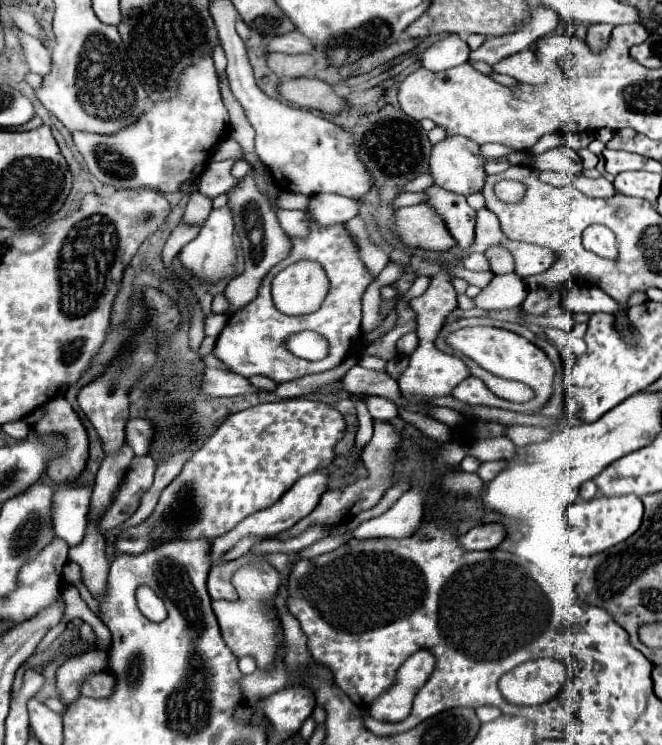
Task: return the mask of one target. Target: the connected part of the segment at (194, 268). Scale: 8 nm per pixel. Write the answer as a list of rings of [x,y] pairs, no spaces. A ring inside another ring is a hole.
[[[227,203],[225,207],[213,209],[201,229],[201,233],[197,235],[197,239],[193,239],[191,243],[187,243],[181,253],[179,259],[181,263],[191,269],[191,273],[205,277],[207,281],[217,281],[225,275],[235,275],[235,245],[233,245],[233,219],[231,219],[231,205]]]

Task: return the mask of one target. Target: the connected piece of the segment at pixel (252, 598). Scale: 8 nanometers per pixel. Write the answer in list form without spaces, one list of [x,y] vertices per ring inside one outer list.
[[[255,561],[250,564],[239,567],[239,571],[235,571],[233,575],[233,587],[239,593],[239,601],[237,603],[227,603],[223,601],[223,606],[216,606],[216,601],[211,601],[211,607],[219,627],[221,627],[221,635],[227,643],[227,647],[237,655],[253,655],[257,659],[257,667],[259,669],[267,669],[273,661],[277,643],[279,643],[279,635],[281,635],[281,625],[277,619],[277,613],[273,611],[273,595],[277,593],[279,587],[279,573],[277,569],[264,561]]]

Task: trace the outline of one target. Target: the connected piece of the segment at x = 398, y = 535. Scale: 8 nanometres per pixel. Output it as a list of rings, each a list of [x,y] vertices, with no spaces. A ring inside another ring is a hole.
[[[411,489],[401,495],[401,499],[383,515],[361,523],[353,537],[357,539],[371,539],[371,537],[391,537],[391,539],[405,539],[417,535],[423,517],[423,491]]]

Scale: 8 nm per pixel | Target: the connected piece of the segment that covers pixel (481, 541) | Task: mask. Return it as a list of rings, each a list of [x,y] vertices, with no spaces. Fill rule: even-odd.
[[[483,525],[483,527],[473,527],[465,535],[459,537],[459,543],[467,551],[487,551],[495,549],[505,537],[505,529],[501,525]]]

